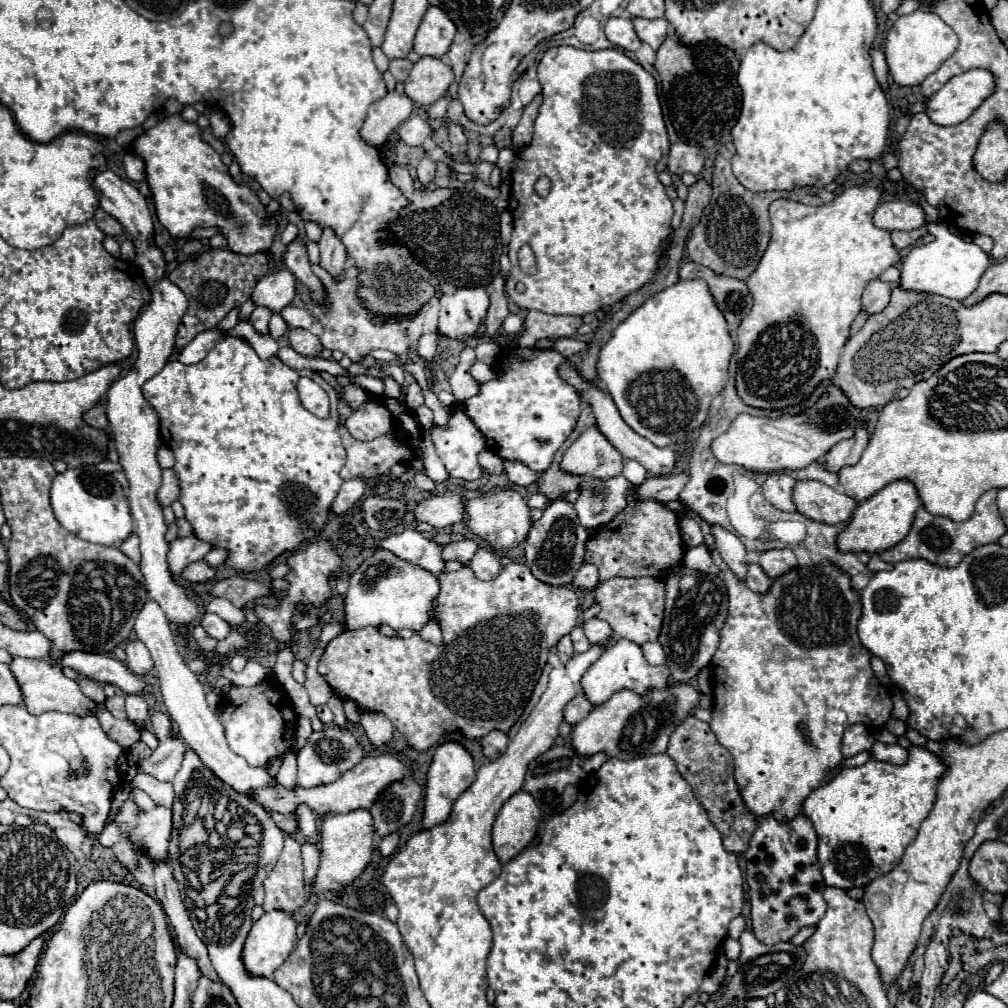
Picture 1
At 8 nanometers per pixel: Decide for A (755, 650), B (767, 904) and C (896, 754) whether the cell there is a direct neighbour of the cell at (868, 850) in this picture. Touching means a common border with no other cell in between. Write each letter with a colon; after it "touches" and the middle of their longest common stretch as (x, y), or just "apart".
A: touches (811, 792)
B: touches (817, 846)
C: touches (892, 763)

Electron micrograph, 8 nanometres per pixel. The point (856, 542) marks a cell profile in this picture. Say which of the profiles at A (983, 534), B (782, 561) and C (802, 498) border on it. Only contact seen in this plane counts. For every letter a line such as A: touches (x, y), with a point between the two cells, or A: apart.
A: touches (907, 532)
B: apart
C: touches (852, 513)

